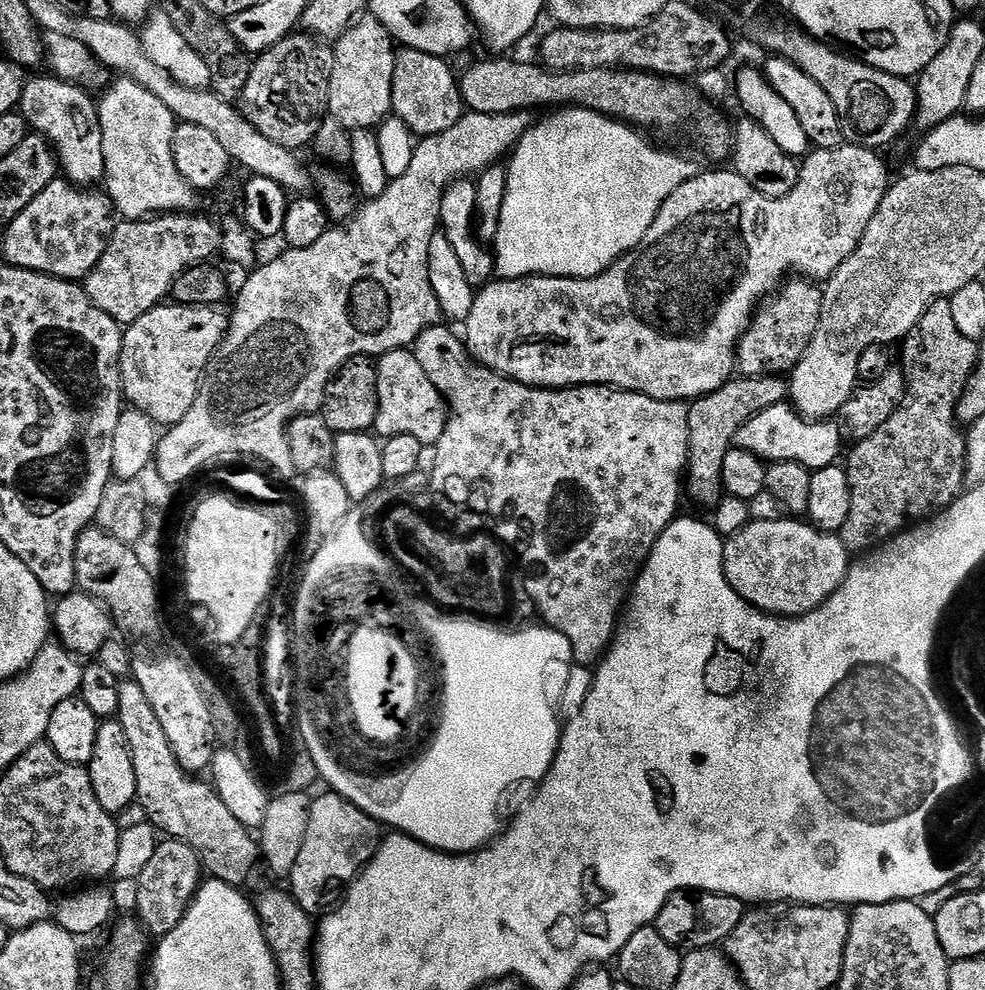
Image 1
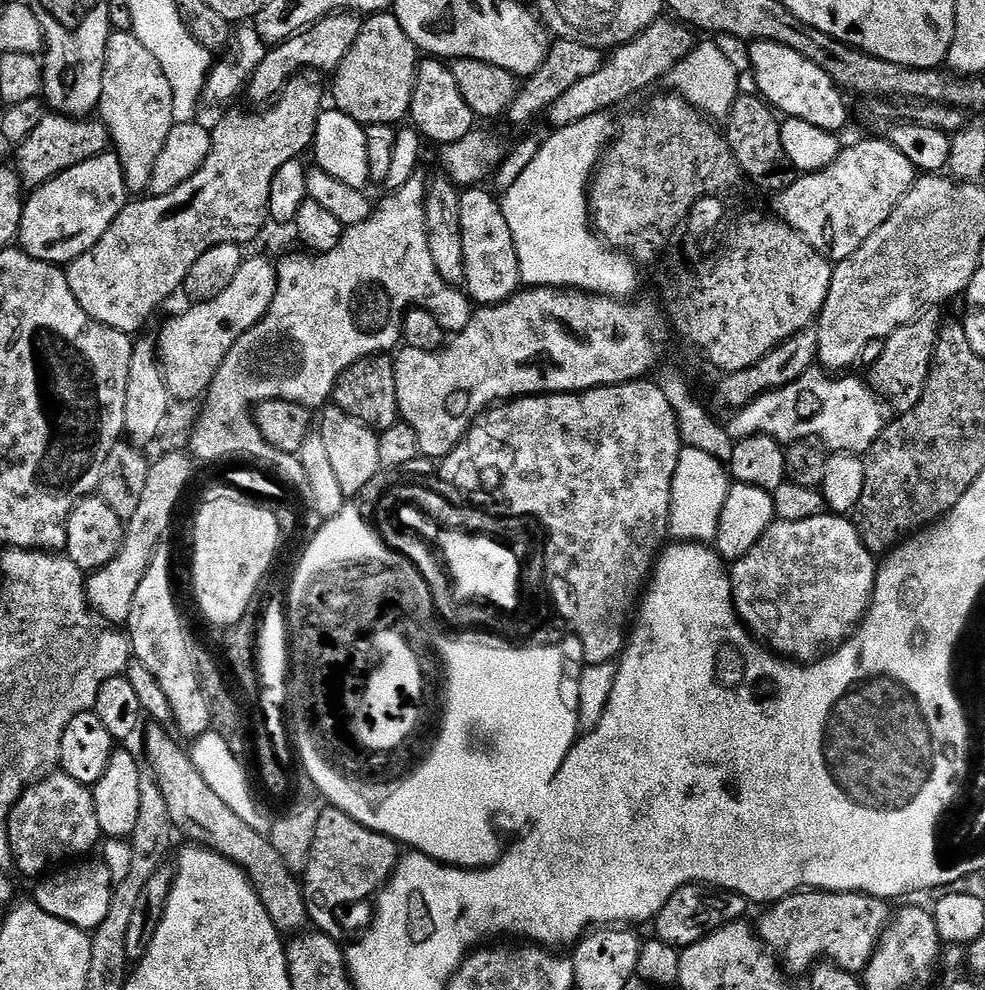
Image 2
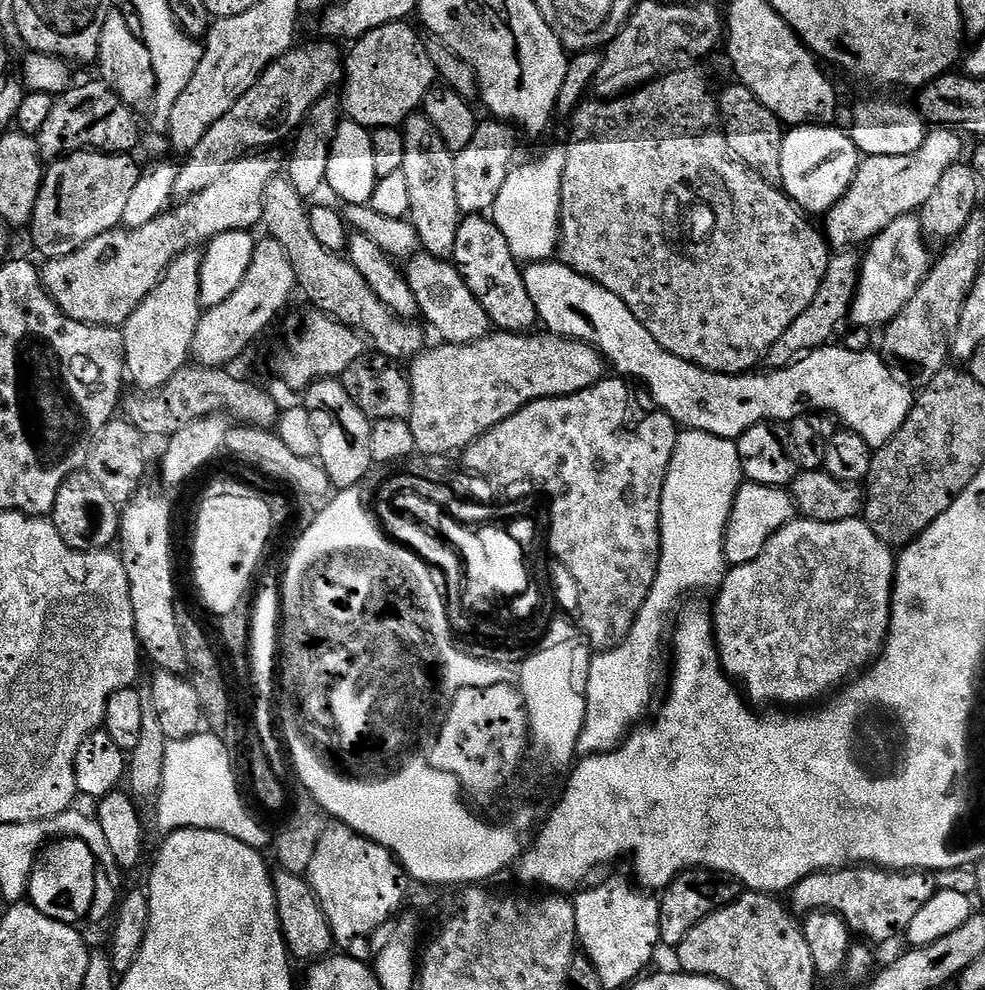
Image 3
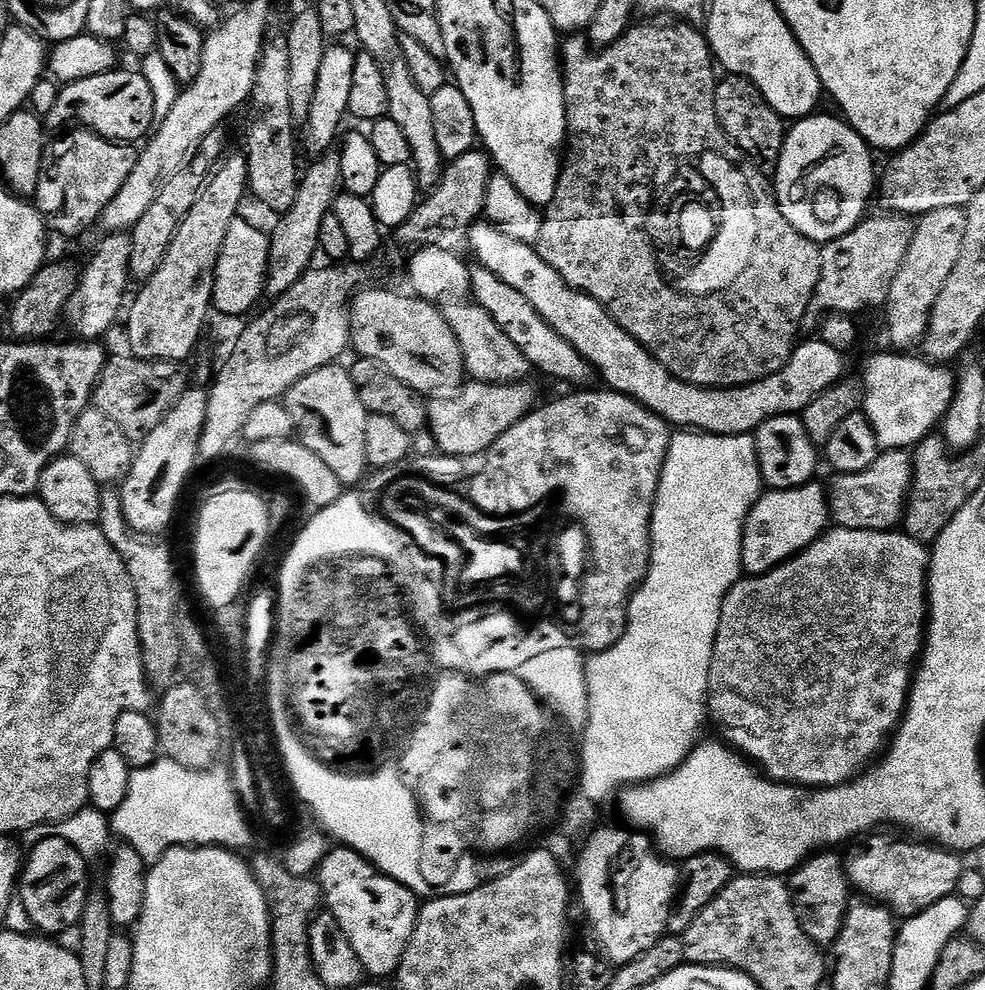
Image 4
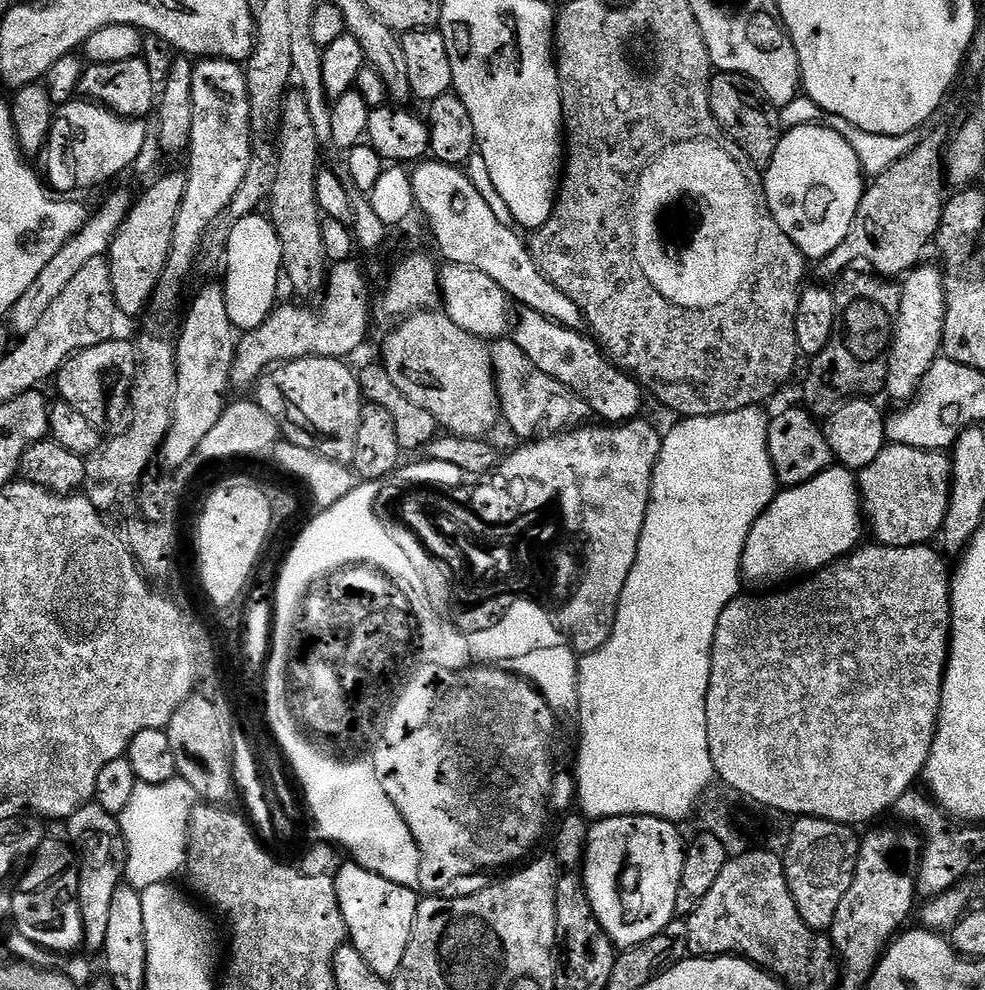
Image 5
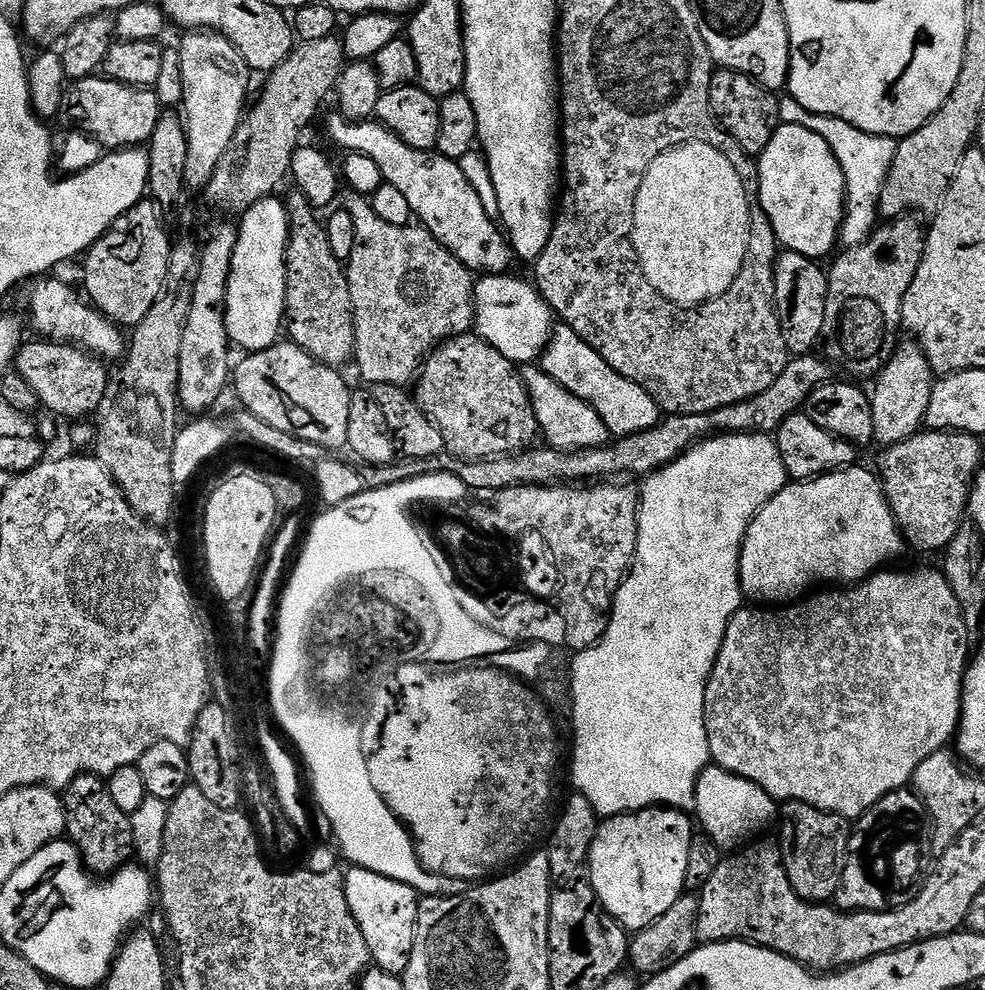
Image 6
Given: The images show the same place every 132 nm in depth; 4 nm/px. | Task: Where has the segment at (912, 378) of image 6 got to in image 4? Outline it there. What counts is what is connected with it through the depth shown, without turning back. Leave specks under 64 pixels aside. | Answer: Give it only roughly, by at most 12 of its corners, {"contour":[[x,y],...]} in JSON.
{"contour":[[963,207],[915,225],[886,305],[889,345],[923,341],[962,254]]}

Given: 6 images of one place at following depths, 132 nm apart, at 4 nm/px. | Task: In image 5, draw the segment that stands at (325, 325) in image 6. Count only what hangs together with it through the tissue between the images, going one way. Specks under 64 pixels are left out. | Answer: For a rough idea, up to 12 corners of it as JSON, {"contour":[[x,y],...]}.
{"contour":[[284,93],[270,219],[283,275],[319,297],[322,141],[305,93]]}

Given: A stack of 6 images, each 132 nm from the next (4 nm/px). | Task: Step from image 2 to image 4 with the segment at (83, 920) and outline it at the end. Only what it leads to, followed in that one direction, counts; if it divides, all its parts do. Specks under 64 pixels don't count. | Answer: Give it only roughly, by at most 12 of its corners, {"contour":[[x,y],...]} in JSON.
{"contour":[[60,834],[31,845],[21,899],[44,934],[79,925],[89,861]]}

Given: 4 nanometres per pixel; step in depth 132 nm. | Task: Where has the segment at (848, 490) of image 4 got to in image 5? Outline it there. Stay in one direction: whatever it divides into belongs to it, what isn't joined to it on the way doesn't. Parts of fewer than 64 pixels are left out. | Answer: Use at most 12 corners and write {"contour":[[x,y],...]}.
{"contour":[[887,443],[859,469],[875,543],[933,543],[952,462]]}

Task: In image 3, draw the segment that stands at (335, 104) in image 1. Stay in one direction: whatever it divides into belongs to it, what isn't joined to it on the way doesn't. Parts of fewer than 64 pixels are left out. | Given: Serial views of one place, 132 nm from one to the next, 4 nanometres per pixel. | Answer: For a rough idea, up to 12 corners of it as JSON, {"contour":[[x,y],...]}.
{"contour":[[408,22],[378,26],[343,61],[342,112],[395,128],[437,83]]}

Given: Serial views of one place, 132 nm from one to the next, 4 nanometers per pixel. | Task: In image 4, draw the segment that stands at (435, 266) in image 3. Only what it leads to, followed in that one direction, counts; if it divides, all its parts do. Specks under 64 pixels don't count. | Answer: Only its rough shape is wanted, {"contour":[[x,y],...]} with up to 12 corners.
{"contour":[[452,298],[442,311],[481,384],[527,377],[522,350],[483,306]]}

